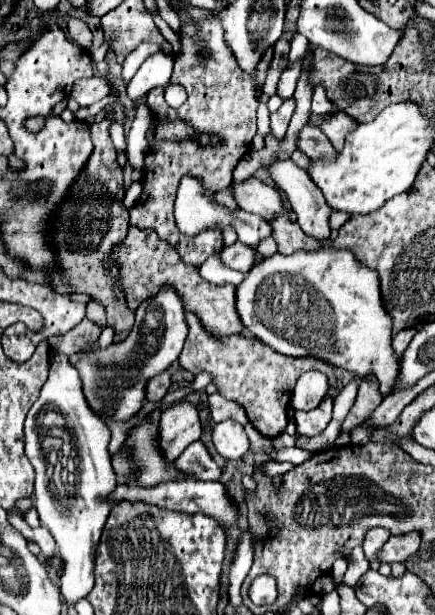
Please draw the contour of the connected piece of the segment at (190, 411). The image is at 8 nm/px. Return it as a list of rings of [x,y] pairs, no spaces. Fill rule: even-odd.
[[[185,400],[173,404],[159,420],[159,450],[167,462],[175,462],[179,454],[201,436],[197,406]]]

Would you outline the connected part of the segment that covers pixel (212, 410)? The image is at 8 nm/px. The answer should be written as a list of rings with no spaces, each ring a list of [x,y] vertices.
[[[211,394],[211,396],[207,398],[207,404],[209,404],[209,416],[211,416],[215,422],[233,418],[233,420],[243,426],[249,423],[244,408],[239,406],[237,402],[231,402],[231,400],[223,398],[221,394]]]

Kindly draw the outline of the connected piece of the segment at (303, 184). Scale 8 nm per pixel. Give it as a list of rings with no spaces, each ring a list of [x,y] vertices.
[[[275,160],[271,164],[265,164],[263,168],[269,172],[275,186],[281,188],[289,196],[291,208],[297,214],[297,223],[302,230],[319,240],[319,242],[329,240],[329,214],[331,214],[331,208],[323,200],[323,194],[319,192],[319,188],[315,188],[311,178],[307,176],[307,172],[303,168],[299,168],[293,160]]]

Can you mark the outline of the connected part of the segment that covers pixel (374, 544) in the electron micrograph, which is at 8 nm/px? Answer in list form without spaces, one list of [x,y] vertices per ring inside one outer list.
[[[373,528],[371,532],[367,532],[367,536],[363,540],[363,550],[365,550],[365,556],[369,562],[377,560],[377,552],[387,542],[387,538],[389,538],[389,532],[383,528]]]

